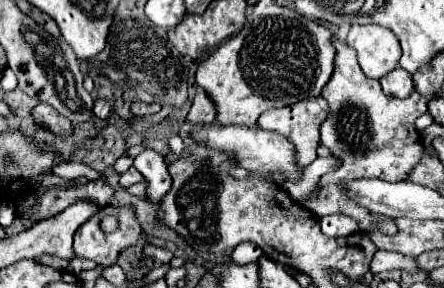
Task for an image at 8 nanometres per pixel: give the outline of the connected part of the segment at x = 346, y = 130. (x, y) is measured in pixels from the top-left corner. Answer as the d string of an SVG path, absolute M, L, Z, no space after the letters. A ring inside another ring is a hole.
M333 38L333 44L337 48L335 72L321 92L331 108L327 120L321 124L321 144L327 146L337 158L341 158L343 164L335 172L322 176L318 189L299 204L309 212L315 212L317 216L335 213L353 216L355 220L359 220L362 232L369 232L369 228L379 228L391 234L391 226L395 226L395 222L389 222L389 218L375 216L365 208L355 206L351 204L351 200L343 200L343 192L339 192L337 184L343 180L367 176L383 178L389 182L403 180L405 174L423 156L423 144L413 122L427 112L427 98L419 96L419 92L413 92L405 100L385 96L379 88L379 82L363 74L361 66L357 64L355 50L343 42L337 42L337 38Z

